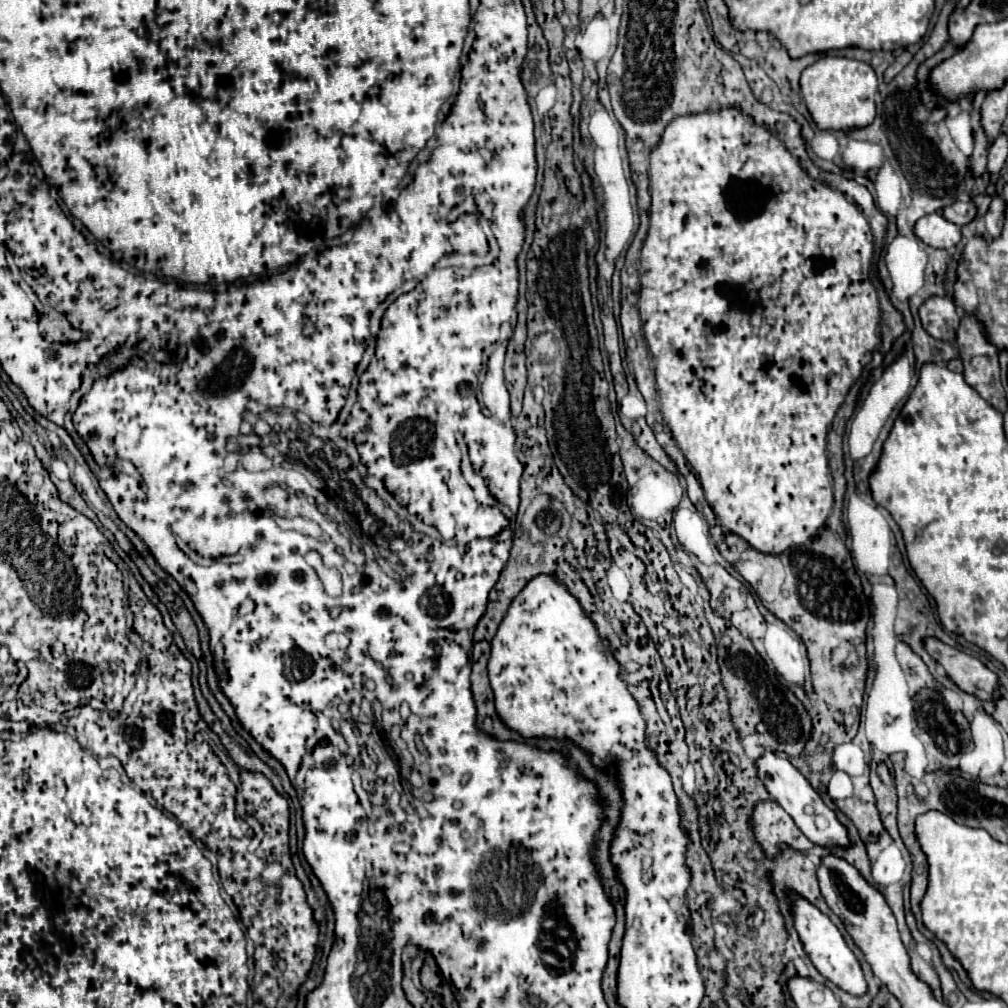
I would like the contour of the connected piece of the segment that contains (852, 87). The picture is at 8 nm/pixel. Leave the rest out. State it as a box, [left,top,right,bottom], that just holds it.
[801,56,877,130]

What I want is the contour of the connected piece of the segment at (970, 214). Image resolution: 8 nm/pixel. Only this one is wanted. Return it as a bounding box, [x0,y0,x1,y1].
[943,202,977,226]

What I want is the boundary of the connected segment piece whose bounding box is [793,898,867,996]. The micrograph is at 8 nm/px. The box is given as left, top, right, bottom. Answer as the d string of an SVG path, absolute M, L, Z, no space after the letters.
M801 898L793 900L793 912L795 912L795 928L799 932L799 938L805 946L805 952L809 954L813 966L819 970L819 974L823 974L827 980L831 980L833 984L837 984L851 996L863 996L867 992L867 980L865 980L863 968L861 968L857 956L853 954L853 950L847 946L841 932L837 930L837 926L823 912L819 912L813 904L809 904L807 900L801 900Z

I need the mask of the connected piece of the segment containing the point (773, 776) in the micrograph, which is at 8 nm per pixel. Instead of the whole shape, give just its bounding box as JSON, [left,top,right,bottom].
[757,750,851,850]

